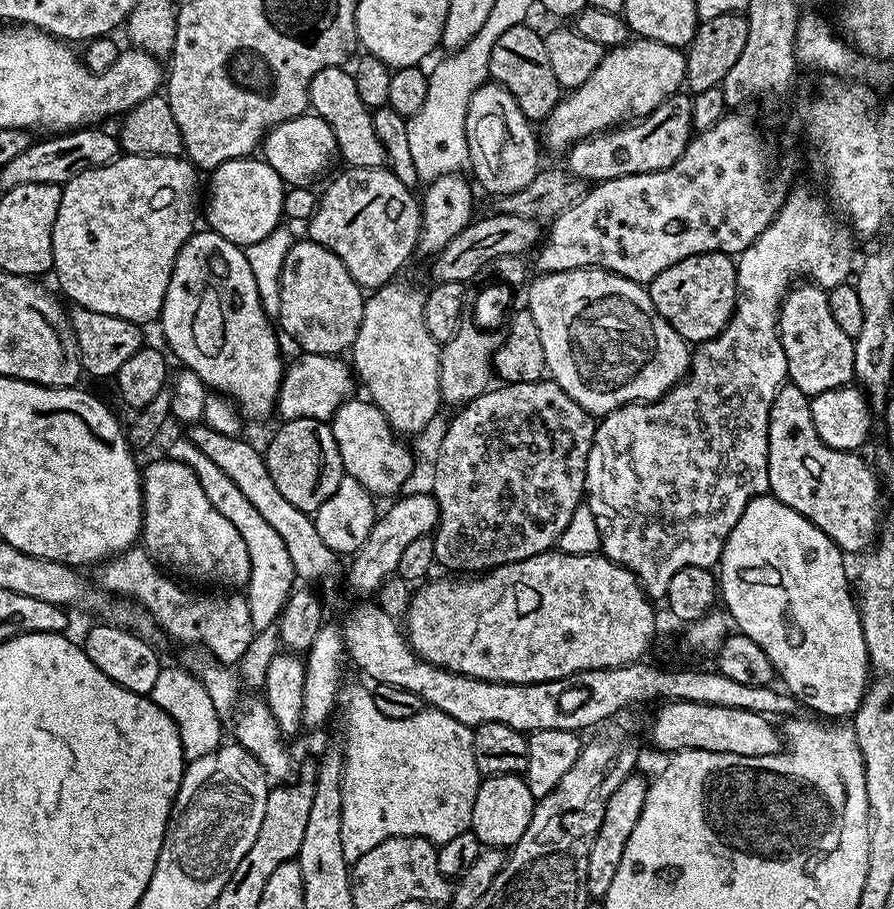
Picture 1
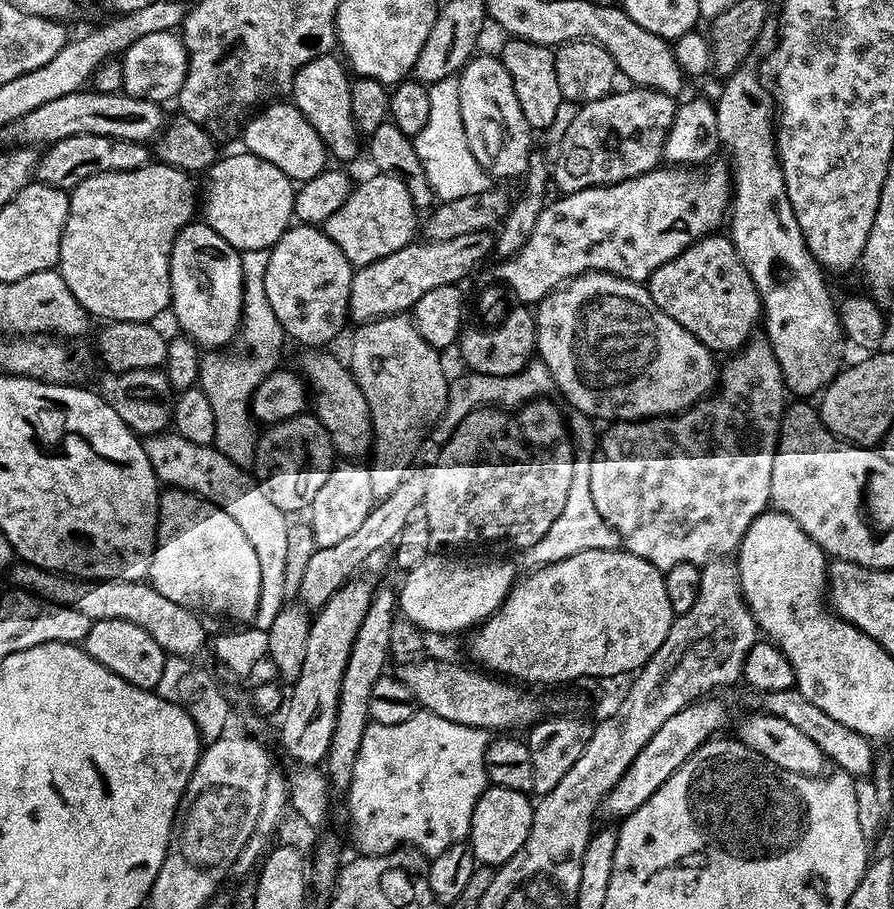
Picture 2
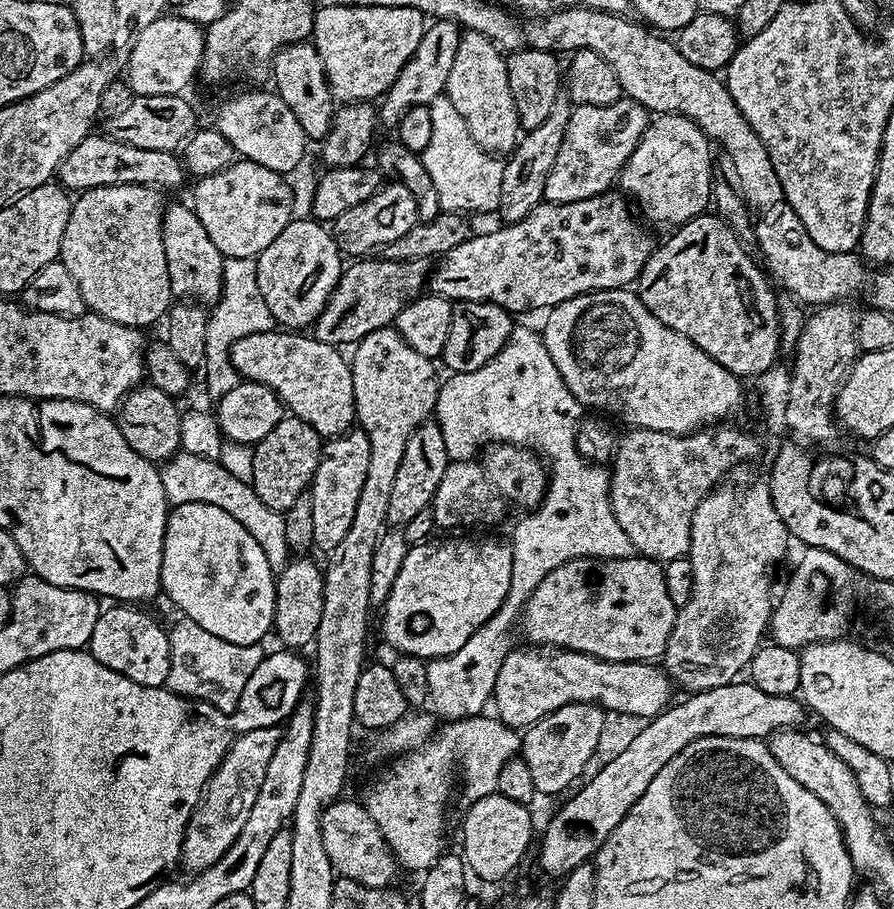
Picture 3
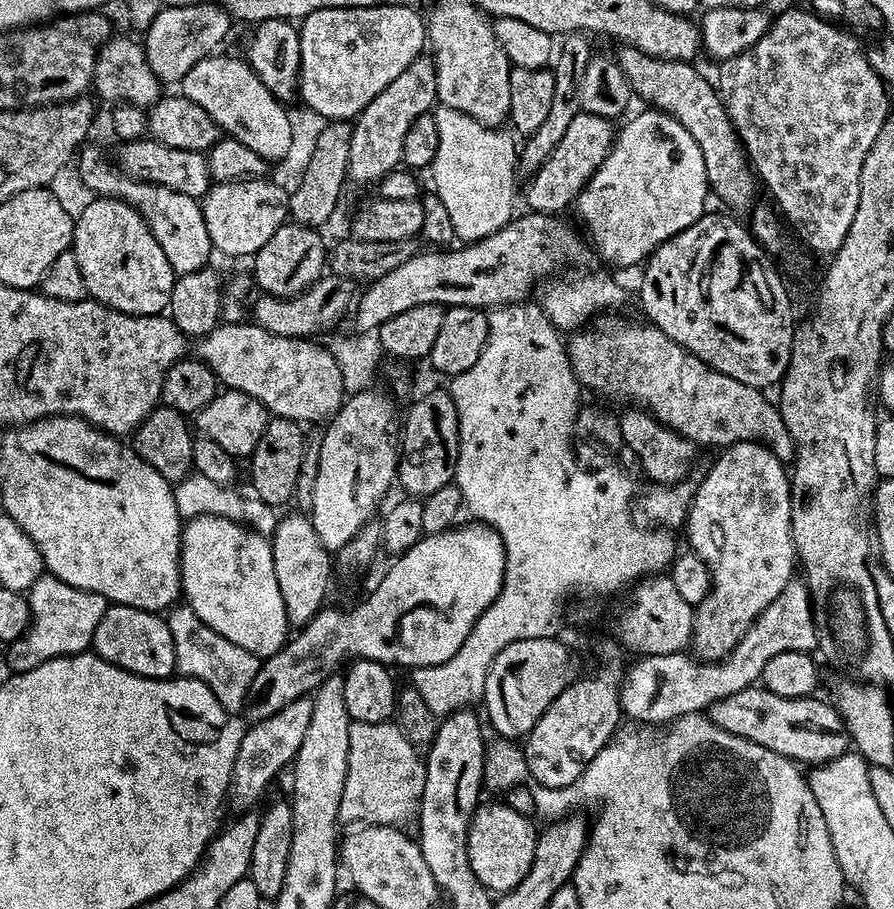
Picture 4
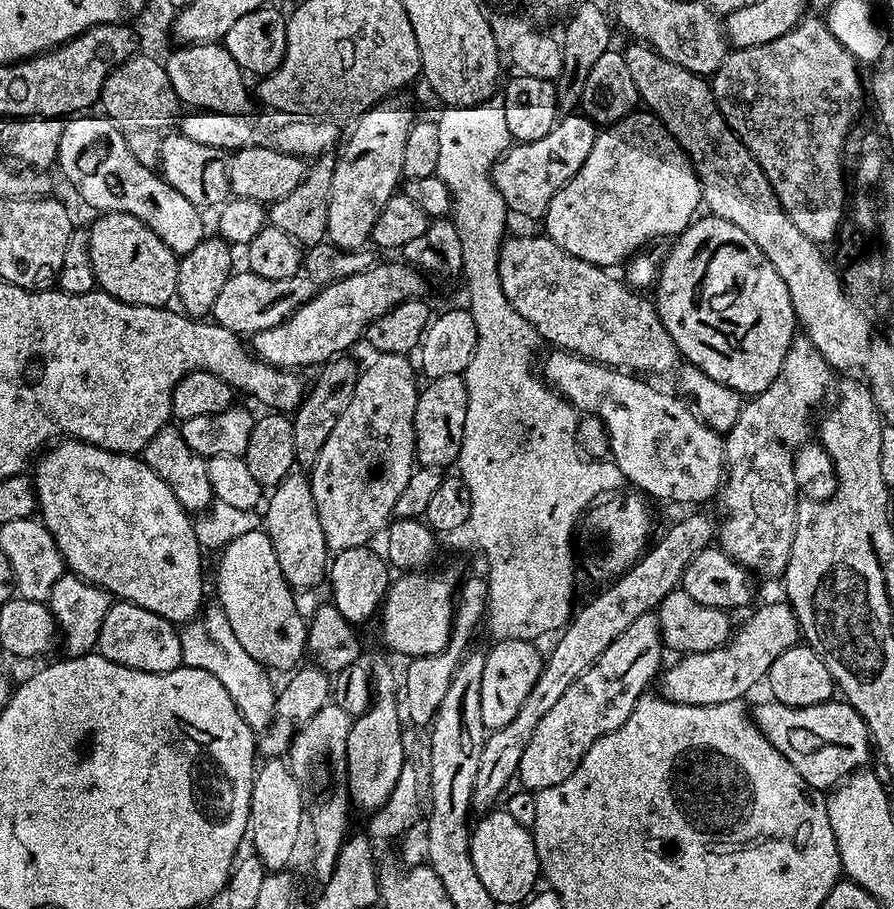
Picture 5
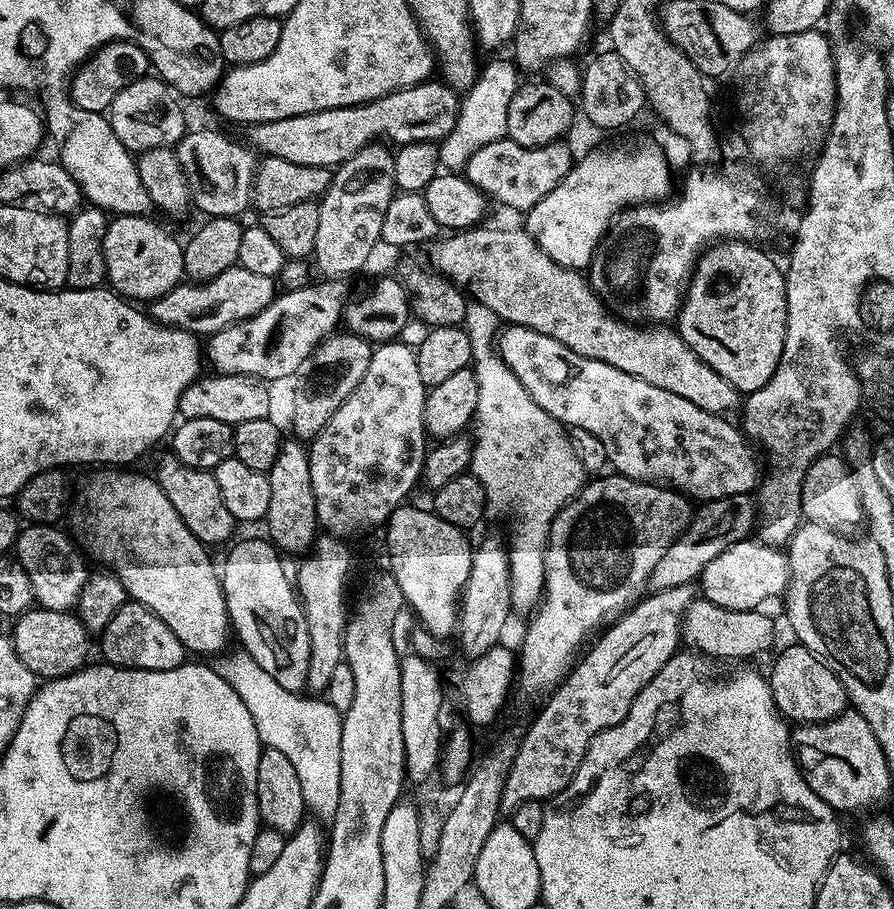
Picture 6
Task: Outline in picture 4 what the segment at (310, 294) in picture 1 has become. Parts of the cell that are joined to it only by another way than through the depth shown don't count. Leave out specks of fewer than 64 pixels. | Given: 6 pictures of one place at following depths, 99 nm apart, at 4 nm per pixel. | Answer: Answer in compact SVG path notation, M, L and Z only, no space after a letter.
M295 222L281 225L251 261L255 287L257 284L261 293L285 298L297 296L311 288L326 272L326 244L324 248L324 240L320 235L317 229L304 228Z

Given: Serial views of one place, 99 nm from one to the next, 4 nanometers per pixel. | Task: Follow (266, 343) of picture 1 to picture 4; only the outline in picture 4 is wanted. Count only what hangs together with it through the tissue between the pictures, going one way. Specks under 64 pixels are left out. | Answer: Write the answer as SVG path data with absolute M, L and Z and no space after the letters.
M81 147L78 153L81 182L96 196L109 196L138 210L140 217L150 226L154 238L158 238L158 246L162 246L166 262L170 262L173 272L198 271L209 263L208 259L214 256L214 249L197 200L186 194L178 194L178 190L170 190L166 186L130 178L119 164L104 157L102 149L88 147Z

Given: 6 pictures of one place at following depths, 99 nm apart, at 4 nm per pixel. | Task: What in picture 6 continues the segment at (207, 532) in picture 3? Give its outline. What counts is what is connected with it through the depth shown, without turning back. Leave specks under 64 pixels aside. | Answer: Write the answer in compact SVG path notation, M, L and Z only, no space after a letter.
M261 538L261 540L244 540L241 544L233 543L231 547L227 549L228 557L224 560L224 568L222 564L222 583L224 585L224 601L228 607L228 619L230 621L231 631L240 639L239 647L243 651L251 655L255 662L258 662L259 666L262 666L263 670L266 670L267 674L270 674L271 678L274 678L276 682L283 689L303 693L305 691L306 685L308 683L308 663L310 662L310 634L308 633L308 623L304 617L304 607L301 606L300 601L294 591L293 581L284 573L284 564L280 559L282 559L281 553L277 551L275 547L267 539Z

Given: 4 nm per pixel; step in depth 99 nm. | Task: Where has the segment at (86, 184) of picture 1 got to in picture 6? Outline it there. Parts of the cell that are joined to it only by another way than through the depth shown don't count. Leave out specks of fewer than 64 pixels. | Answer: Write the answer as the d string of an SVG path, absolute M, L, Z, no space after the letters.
M151 215L116 216L109 219L104 235L104 261L106 262L106 280L113 292L132 302L151 302L174 290L185 279L181 241L176 241L162 225L151 220Z

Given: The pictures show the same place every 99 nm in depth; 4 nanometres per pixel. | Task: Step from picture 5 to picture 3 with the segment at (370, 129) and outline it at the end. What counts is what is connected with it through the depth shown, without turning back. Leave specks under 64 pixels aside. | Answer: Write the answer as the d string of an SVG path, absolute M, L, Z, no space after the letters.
M437 19L429 23L424 30L422 42L418 42L418 50L410 54L406 66L398 74L398 78L389 86L382 97L378 108L378 120L381 125L395 126L414 106L430 105L434 98L445 95L446 78L450 78L450 70L454 67L454 54L458 54L458 42L462 28L454 20Z

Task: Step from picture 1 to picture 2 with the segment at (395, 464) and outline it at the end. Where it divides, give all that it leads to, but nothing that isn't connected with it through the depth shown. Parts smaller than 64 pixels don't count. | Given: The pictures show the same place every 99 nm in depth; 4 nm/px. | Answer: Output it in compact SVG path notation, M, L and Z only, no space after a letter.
M308 350L303 354L305 356L300 360L299 371L310 385L314 404L316 400L314 415L322 422L322 426L326 426L326 434L330 434L333 449L339 455L341 452L344 458L367 457L372 446L370 410L358 382L352 377L349 365L331 356L328 350Z

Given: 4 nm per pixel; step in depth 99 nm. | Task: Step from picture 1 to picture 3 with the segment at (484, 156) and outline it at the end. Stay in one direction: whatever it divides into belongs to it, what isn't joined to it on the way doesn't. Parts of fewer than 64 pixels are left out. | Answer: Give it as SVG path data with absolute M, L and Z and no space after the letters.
M465 31L458 42L458 54L454 54L454 67L446 78L444 91L454 102L454 110L462 114L470 138L493 154L508 154L522 135L518 122L518 110L514 106L514 94L510 94L510 78L506 70L506 56L492 40L482 33Z

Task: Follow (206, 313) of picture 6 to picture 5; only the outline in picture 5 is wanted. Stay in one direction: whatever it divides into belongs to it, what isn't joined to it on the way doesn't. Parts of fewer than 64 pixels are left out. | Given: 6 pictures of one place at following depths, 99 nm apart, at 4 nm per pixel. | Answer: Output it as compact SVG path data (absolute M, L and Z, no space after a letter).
M236 270L219 291L210 316L215 323L237 334L270 330L270 326L290 319L317 291L317 284L303 274L290 278L262 278L247 270Z

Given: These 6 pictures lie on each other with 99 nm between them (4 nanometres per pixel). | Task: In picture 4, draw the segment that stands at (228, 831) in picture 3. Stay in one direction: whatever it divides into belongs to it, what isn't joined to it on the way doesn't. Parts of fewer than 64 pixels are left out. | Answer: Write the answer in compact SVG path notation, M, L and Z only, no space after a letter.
M300 696L294 702L282 706L270 718L255 721L251 726L245 727L240 737L238 758L233 760L232 787L230 789L231 803L236 803L240 810L248 810L252 803L268 788L268 783L287 769L298 754L298 746L302 746L302 738L306 729L310 727L310 710L312 701L308 696Z

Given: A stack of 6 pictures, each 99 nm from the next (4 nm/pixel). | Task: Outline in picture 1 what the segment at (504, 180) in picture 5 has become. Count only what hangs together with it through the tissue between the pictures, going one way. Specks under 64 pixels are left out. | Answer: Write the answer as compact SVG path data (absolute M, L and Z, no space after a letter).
M688 94L669 96L648 116L576 141L566 152L567 171L585 182L599 182L674 166L694 135L692 101L693 97Z

